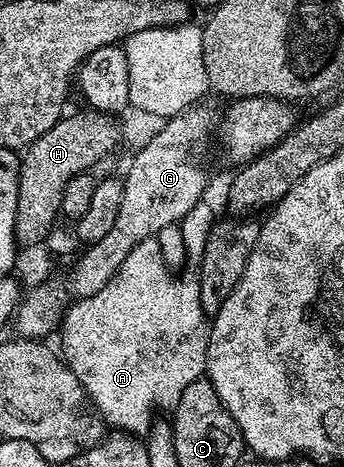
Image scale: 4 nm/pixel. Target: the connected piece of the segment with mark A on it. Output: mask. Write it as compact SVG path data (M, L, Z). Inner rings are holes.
M142 240L128 253L120 271L99 292L71 304L62 318L61 352L66 364L82 384L87 398L114 425L112 427L121 432L147 434L155 420L156 409L171 410L184 388L205 374L210 337L198 337L198 321L203 321L208 315L200 303L197 274L190 271L181 277L176 275L158 255L157 240ZM158 273L162 273L162 285L170 285L170 289L178 289L178 293L166 293L158 283Z

